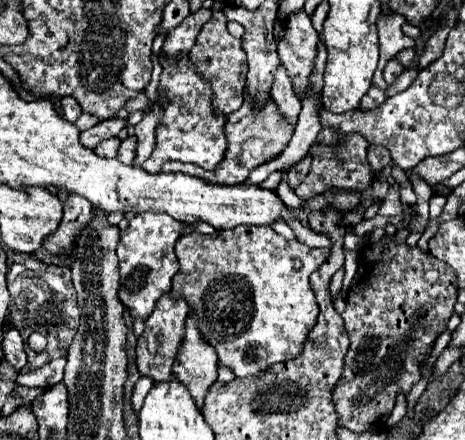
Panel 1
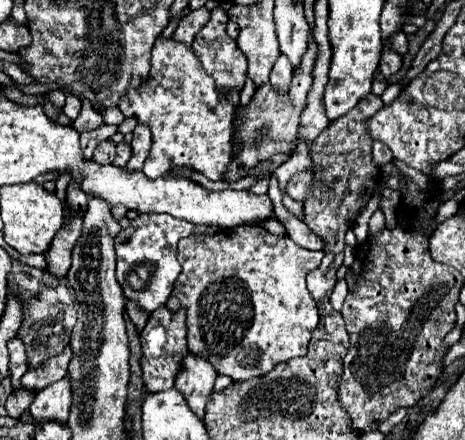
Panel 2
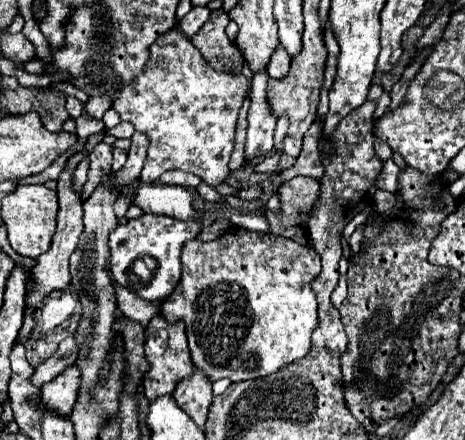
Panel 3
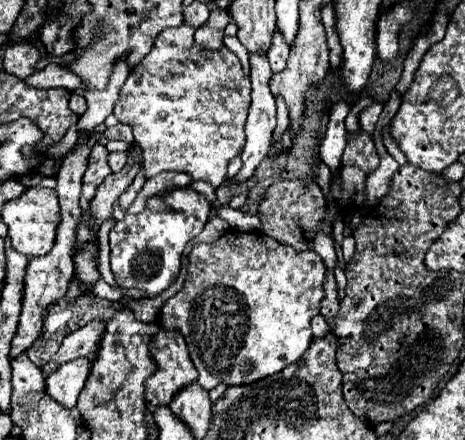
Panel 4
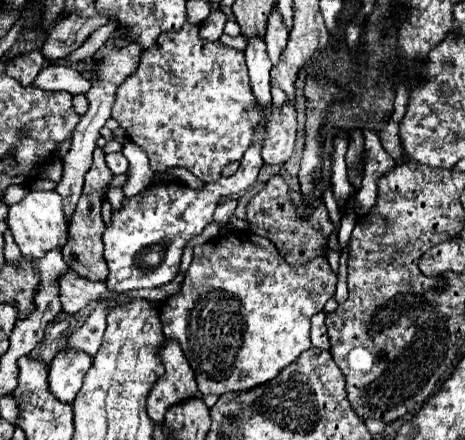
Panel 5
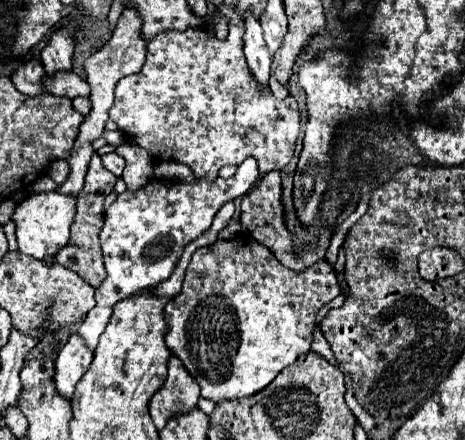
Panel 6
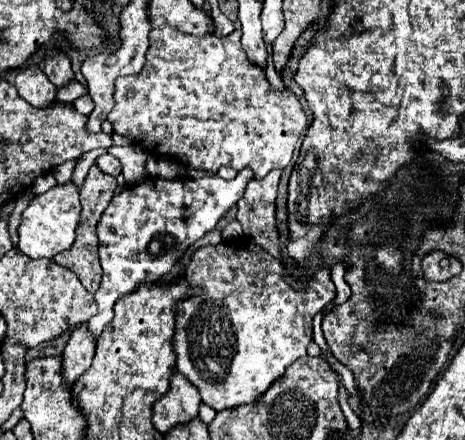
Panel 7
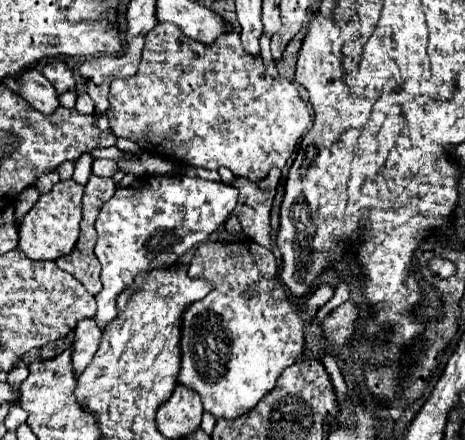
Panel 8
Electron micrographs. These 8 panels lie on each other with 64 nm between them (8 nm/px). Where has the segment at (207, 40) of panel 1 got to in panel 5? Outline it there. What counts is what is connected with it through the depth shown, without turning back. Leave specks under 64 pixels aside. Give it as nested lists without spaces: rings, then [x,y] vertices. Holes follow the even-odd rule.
[[[214,10],[208,20],[204,20],[204,24],[200,26],[200,36],[206,40],[218,40],[224,32],[224,24],[226,24],[226,16],[220,10]]]

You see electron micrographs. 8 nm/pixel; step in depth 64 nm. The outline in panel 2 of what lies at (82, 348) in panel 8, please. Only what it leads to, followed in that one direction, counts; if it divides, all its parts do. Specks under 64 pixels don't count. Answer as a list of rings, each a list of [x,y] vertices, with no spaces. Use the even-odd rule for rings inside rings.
[[[66,376],[64,380],[36,392],[36,398],[30,406],[30,414],[40,422],[54,420],[64,424],[70,414],[70,404],[72,404],[72,384],[70,376]]]

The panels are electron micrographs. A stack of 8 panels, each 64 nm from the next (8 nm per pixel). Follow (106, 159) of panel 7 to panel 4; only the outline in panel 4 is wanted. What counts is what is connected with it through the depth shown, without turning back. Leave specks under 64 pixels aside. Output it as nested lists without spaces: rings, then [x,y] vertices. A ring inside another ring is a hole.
[[[110,152],[108,154],[108,164],[110,164],[112,172],[120,172],[126,164],[126,158],[128,158],[126,152]]]

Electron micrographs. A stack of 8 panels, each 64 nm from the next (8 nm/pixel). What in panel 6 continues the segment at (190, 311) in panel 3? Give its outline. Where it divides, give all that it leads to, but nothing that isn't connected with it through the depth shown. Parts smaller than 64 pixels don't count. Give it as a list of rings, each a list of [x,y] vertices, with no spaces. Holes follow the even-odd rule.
[[[242,232],[232,240],[218,240],[216,244],[194,252],[186,270],[182,292],[166,306],[166,344],[200,384],[202,398],[216,404],[248,398],[264,390],[286,366],[310,350],[316,314],[338,294],[340,288],[334,270],[326,260],[320,260],[302,272],[294,272],[284,268],[268,248]]]

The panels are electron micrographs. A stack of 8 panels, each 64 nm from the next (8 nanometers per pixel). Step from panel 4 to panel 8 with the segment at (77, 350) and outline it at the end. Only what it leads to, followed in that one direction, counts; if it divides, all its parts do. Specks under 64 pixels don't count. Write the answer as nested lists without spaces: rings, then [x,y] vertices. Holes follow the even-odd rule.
[[[144,174],[128,188],[116,188],[112,200],[108,200],[96,218],[96,256],[102,264],[102,292],[96,296],[98,314],[96,322],[104,328],[114,314],[114,300],[126,290],[134,276],[150,272],[154,268],[172,266],[178,258],[196,246],[200,240],[208,240],[224,220],[236,208],[238,190],[222,182],[210,182],[190,176],[156,176]]]

